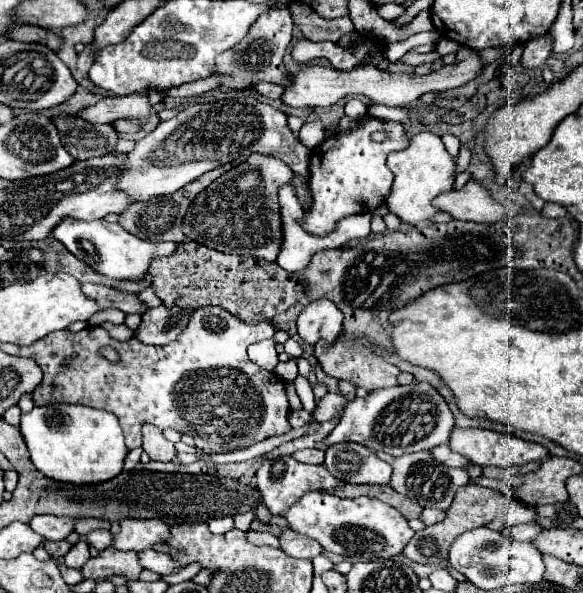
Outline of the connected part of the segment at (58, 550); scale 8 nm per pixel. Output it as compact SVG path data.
M71 532L65 540L61 540L61 542L53 542L53 540L47 540L45 544L43 544L43 548L51 554L51 558L55 558L55 560L61 560L65 554L67 554L67 550L71 550L71 546L73 544L77 544L81 540L81 536L77 534L77 532Z

